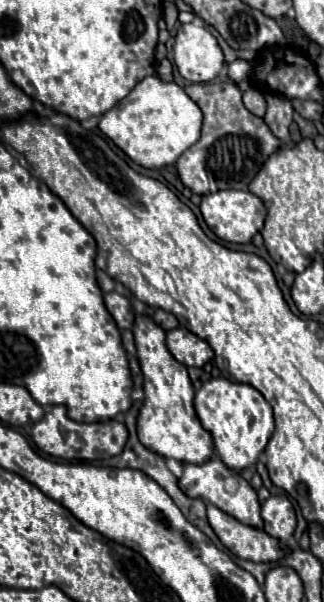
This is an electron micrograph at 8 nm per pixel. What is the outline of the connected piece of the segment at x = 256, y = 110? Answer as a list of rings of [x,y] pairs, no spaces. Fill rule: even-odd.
[[[247,90],[243,92],[243,104],[253,114],[265,114],[265,98],[259,90]]]

